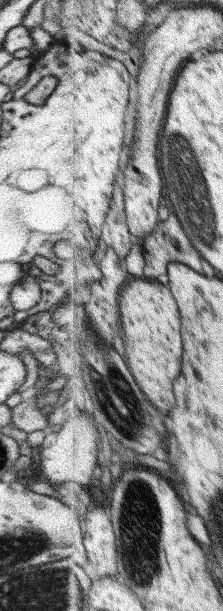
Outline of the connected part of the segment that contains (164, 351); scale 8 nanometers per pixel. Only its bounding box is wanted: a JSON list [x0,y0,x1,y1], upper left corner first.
[119,278,185,415]

